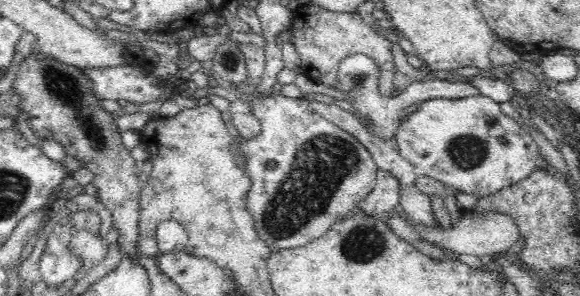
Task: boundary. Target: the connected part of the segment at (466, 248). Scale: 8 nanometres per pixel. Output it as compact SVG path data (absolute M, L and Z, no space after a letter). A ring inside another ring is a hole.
M485 212L484 214L466 213L460 217L460 221L455 226L448 229L437 229L429 227L424 223L413 222L414 230L422 240L437 246L438 248L447 249L456 256L458 255L495 255L502 252L509 252L510 247L519 240L519 230L514 221L503 214L495 212Z

